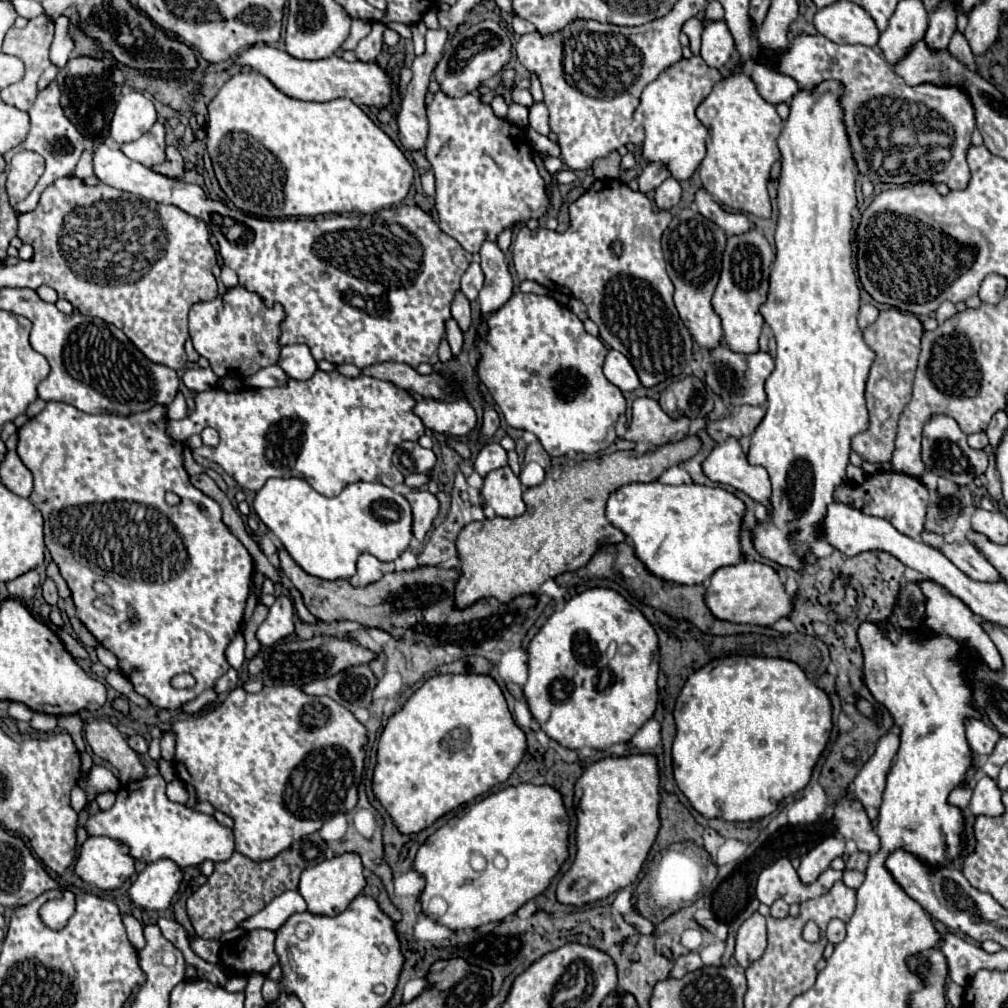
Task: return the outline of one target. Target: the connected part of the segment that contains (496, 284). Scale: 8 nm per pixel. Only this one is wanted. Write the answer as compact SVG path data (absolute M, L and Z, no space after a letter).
M486 241L482 245L480 265L486 275L486 281L484 281L484 287L480 289L478 303L482 313L492 313L510 299L514 283L508 271L508 263L504 259L504 253L502 249L498 249L498 243Z

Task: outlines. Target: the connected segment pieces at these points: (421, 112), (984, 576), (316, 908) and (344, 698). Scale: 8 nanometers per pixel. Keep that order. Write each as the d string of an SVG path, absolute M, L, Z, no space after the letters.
M438 29L438 31L426 31L424 35L426 39L426 53L416 57L414 63L412 63L412 81L408 83L406 87L406 93L404 93L404 99L402 99L402 109L400 109L400 115L398 115L398 133L400 133L400 143L408 149L408 151L422 151L426 147L426 137L428 137L428 119L426 119L426 103L424 103L424 97L426 97L426 91L428 91L428 81L430 81L430 75L436 67L436 63L440 61L440 55L442 55L442 47L448 39L448 31L446 29Z
M922 533L922 541L940 547L942 553L964 573L968 573L972 579L976 581L990 581L990 583L998 583L1000 581L1000 573L994 569L994 565L990 565L990 561L986 561L984 553L978 553L978 547L970 541L958 541L958 543L944 543L942 535L936 533Z
M344 853L332 859L326 859L310 869L306 869L300 875L300 887L298 893L304 897L308 903L310 913L318 915L338 915L342 913L350 901L366 887L366 877L364 877L364 865L358 853Z
M368 665L348 667L332 677L312 681L302 687L308 695L328 695L348 711L368 707L372 703L372 693L376 687L376 677Z

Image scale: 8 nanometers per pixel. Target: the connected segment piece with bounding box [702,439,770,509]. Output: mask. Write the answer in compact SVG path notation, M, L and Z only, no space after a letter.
M728 439L726 443L716 445L702 467L714 483L744 491L748 497L770 509L768 473L760 465L750 465L746 461L746 455L736 439Z

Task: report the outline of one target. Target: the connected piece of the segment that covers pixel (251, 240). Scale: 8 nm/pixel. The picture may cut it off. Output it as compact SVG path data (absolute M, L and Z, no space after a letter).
M106 143L100 145L94 151L94 175L102 183L106 183L110 187L116 187L120 191L128 191L128 193L140 195L144 199L152 199L156 203L176 205L182 211L186 211L188 215L202 219L208 225L210 231L216 231L216 239L218 239L218 245L220 245L220 255L222 255L224 263L238 273L240 285L244 285L250 291L256 291L264 299L266 305L272 305L274 301L278 301L284 307L286 319L282 321L280 345L306 343L310 347L310 351L312 351L316 361L324 359L324 361L330 361L334 365L352 363L352 365L356 365L360 369L370 367L370 365L378 365L378 363L384 363L384 361L400 361L400 363L408 363L410 367L418 367L420 363L434 365L438 361L438 345L440 345L440 339L446 335L444 321L450 317L450 301L454 297L454 291L460 287L460 277L468 269L468 265L472 261L472 255L468 251L464 251L462 245L454 237L442 233L442 229L436 225L436 221L428 213L424 213L420 207L416 207L416 205L398 205L398 207L390 207L390 209L382 209L378 213L358 215L358 217L352 217L352 215L350 217L346 217L346 215L328 215L328 217L314 217L314 219L274 219L274 221L260 219L260 217L252 217L248 213L242 213L240 209L230 209L222 201L210 199L202 191L202 187L198 187L198 185L190 185L190 183L184 183L180 179L162 177L160 173L154 173L150 167L146 167L146 165L142 165L138 161L128 159L120 149L112 149Z

